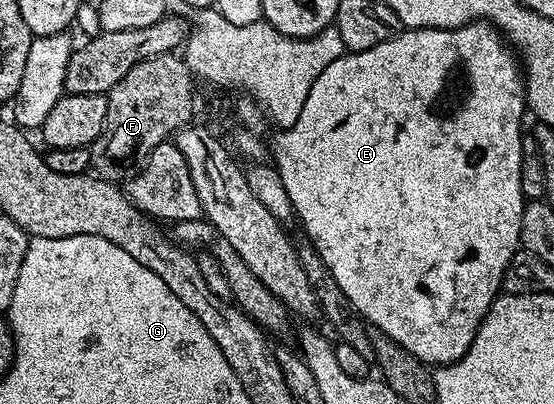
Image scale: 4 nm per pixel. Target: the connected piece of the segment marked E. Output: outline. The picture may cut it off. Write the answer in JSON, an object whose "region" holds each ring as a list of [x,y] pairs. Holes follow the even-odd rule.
{"region":[[[486,22],[466,24],[460,28],[449,28],[449,48],[453,48],[453,62],[461,62],[465,72],[471,78],[471,96],[467,110],[463,116],[447,126],[427,130],[423,128],[421,118],[421,52],[425,58],[425,28],[412,28],[392,35],[390,40],[381,42],[369,50],[347,52],[329,62],[325,70],[313,82],[313,90],[309,90],[309,98],[305,98],[305,106],[301,106],[301,115],[293,126],[282,129],[275,140],[275,159],[273,165],[284,182],[289,194],[289,202],[293,202],[293,210],[298,223],[303,223],[307,231],[306,239],[317,250],[317,254],[329,266],[333,278],[337,278],[337,286],[345,290],[345,298],[368,325],[393,338],[409,354],[423,361],[428,366],[452,364],[461,359],[465,350],[473,346],[473,338],[481,326],[484,314],[495,297],[500,295],[505,266],[509,266],[509,258],[520,251],[519,235],[521,234],[521,214],[524,198],[521,194],[521,162],[523,161],[523,115],[525,116],[525,100],[515,100],[515,108],[511,108],[511,80],[507,80],[507,72],[511,72],[511,64],[503,64],[503,52],[495,52],[495,56],[483,56],[483,52],[471,52],[475,44],[499,44],[504,40],[498,28]],[[499,80],[507,80],[507,88],[499,84]]]}

